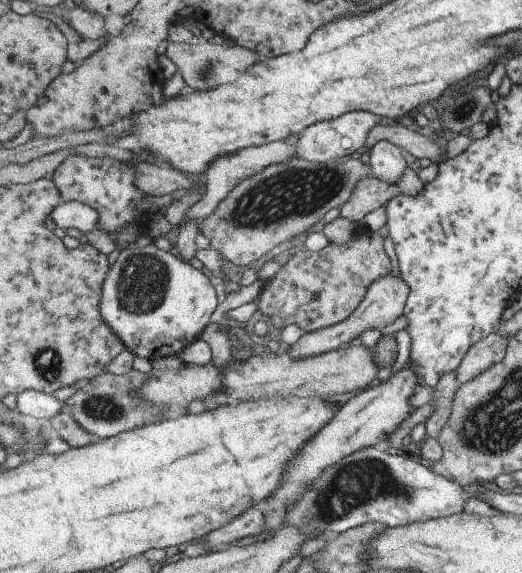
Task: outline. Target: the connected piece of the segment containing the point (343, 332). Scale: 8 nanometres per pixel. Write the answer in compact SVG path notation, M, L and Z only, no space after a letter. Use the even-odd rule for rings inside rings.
M401 274L387 275L387 277L379 279L367 291L362 305L350 318L315 332L307 332L296 343L293 343L293 345L283 347L283 350L287 352L287 355L291 355L293 359L307 359L307 357L317 357L343 348L343 345L346 346L348 345L347 343L355 341L355 339L361 337L369 329L385 329L387 325L395 323L399 317L405 314L409 293L411 293L411 287L407 285L407 281L401 277Z

